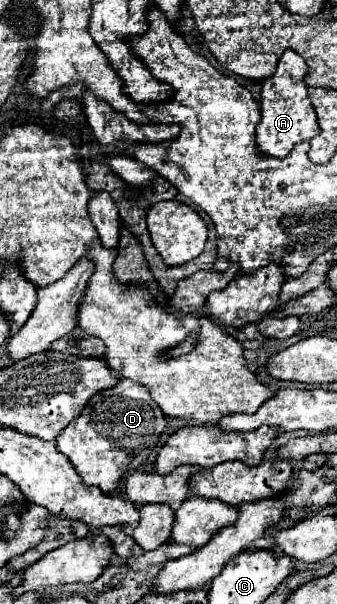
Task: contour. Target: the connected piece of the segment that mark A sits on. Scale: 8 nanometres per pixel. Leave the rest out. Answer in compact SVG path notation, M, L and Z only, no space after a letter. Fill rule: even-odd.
M285 50L283 56L279 58L277 72L275 76L267 78L263 82L261 90L261 122L257 124L257 148L273 158L285 158L291 148L303 140L311 140L321 132L317 124L317 116L313 112L311 100L307 96L307 84L305 84L305 60L293 52Z

